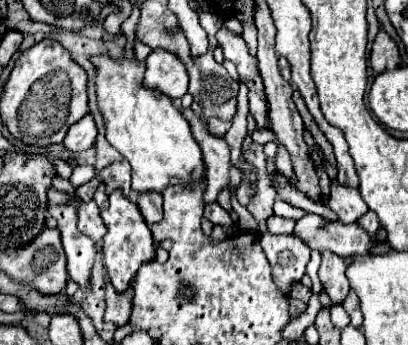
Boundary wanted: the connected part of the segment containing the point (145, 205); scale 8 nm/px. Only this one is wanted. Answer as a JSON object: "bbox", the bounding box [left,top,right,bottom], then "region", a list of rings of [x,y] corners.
{"bbox":[138,194,164,224],"region":[[[144,194],[138,196],[138,208],[144,216],[144,220],[148,224],[156,224],[164,220],[164,212],[162,212],[162,204],[160,204],[160,194]]]}

